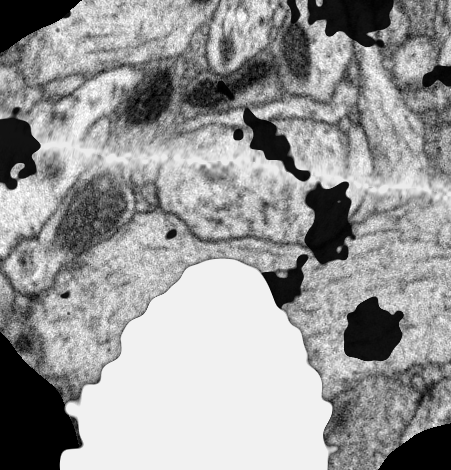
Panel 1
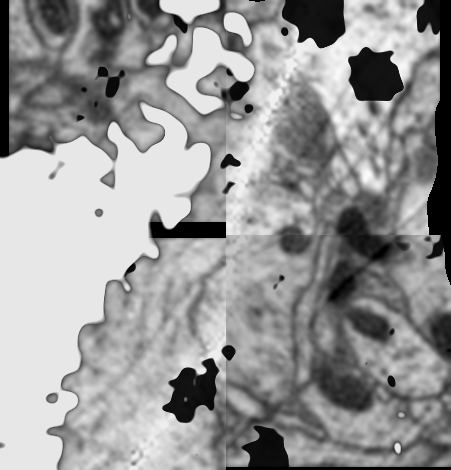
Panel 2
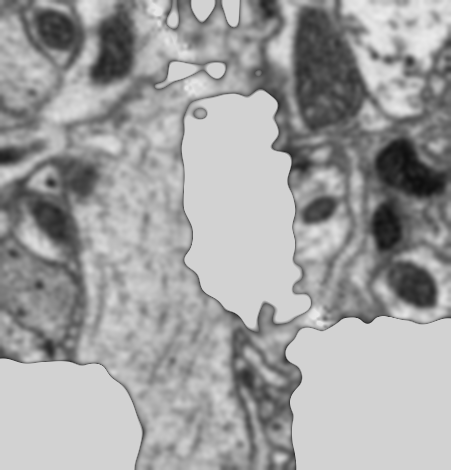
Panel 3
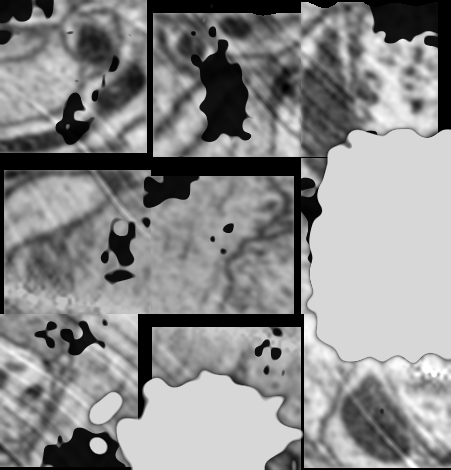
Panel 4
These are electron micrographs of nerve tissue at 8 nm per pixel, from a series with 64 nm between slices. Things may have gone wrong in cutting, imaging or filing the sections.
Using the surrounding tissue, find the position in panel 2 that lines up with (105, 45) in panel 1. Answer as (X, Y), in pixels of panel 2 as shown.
(410, 217)

